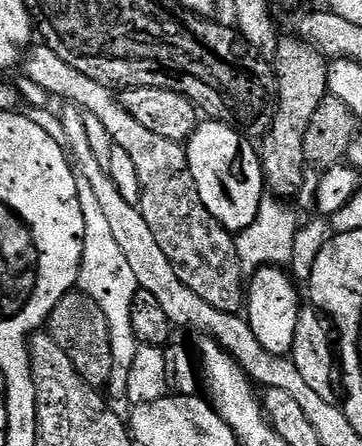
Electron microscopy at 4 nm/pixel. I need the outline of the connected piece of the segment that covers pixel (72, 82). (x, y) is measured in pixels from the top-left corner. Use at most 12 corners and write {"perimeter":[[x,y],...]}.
{"perimeter":[[48,45],[25,76],[95,114],[137,170],[139,209],[181,283],[240,314],[235,237],[202,202],[184,146]]}

